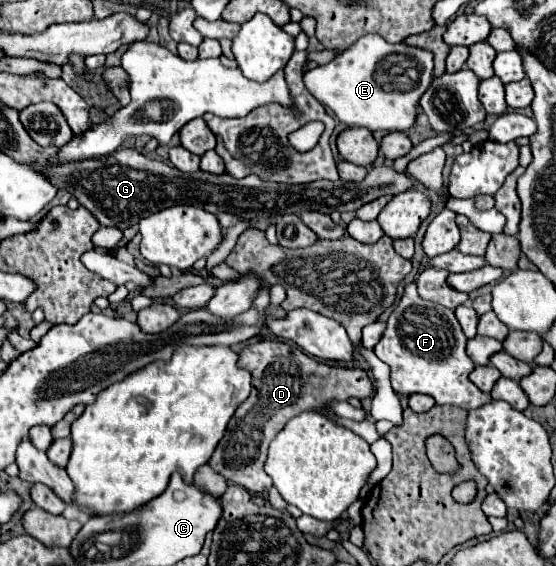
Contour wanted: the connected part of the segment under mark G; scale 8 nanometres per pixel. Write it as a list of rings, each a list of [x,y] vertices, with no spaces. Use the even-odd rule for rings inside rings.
[[[117,149],[115,153],[105,155],[103,159],[87,159],[87,161],[75,161],[75,163],[65,163],[65,165],[55,165],[53,169],[49,169],[47,173],[51,177],[51,181],[59,187],[59,189],[71,189],[75,191],[73,197],[79,199],[79,203],[83,203],[83,207],[87,207],[101,225],[107,227],[119,227],[119,229],[127,229],[139,223],[139,219],[157,213],[161,209],[173,207],[173,205],[195,205],[201,209],[207,209],[211,213],[231,213],[237,215],[239,219],[245,221],[257,221],[263,217],[275,217],[275,215],[287,215],[287,213],[295,213],[301,215],[305,211],[319,211],[319,213],[333,213],[333,211],[357,211],[361,205],[381,197],[381,195],[397,195],[403,193],[407,189],[413,187],[413,181],[405,175],[405,173],[397,173],[393,167],[371,167],[367,177],[361,183],[345,183],[345,181],[313,181],[313,183],[305,183],[305,185],[283,185],[283,183],[271,183],[271,181],[261,181],[257,175],[249,175],[245,179],[235,179],[229,173],[221,173],[221,175],[213,175],[213,173],[205,173],[205,171],[195,171],[195,173],[183,173],[163,161],[153,161],[145,155],[141,155],[135,149]]]

